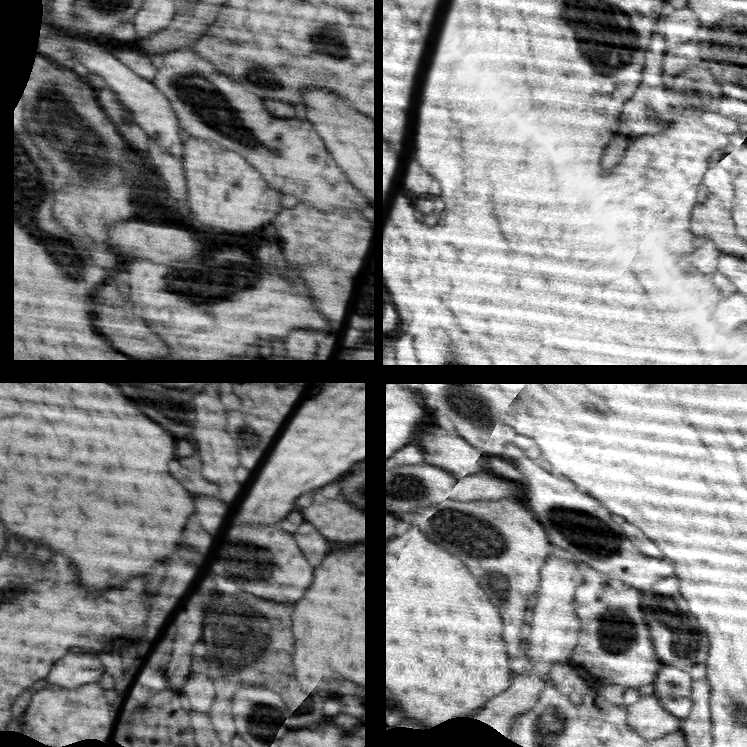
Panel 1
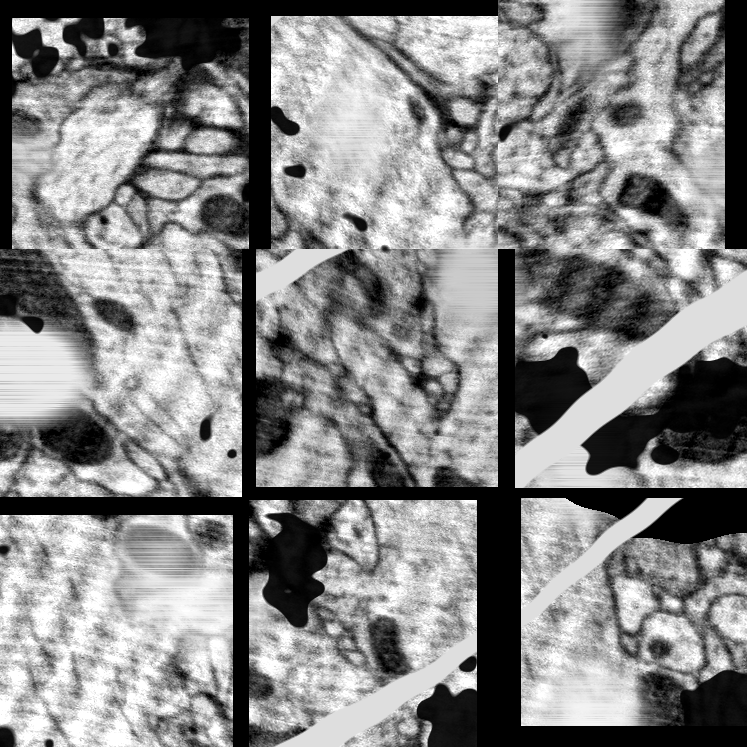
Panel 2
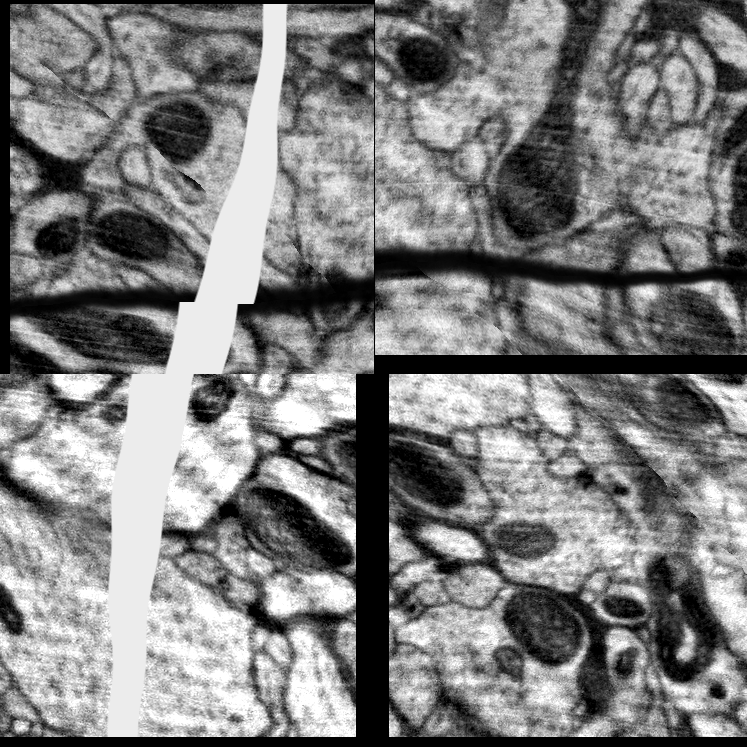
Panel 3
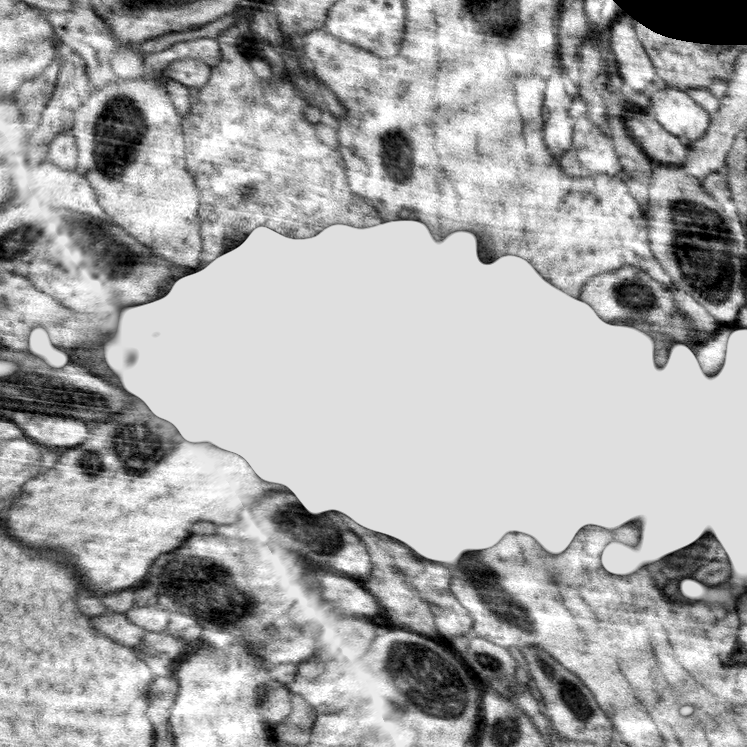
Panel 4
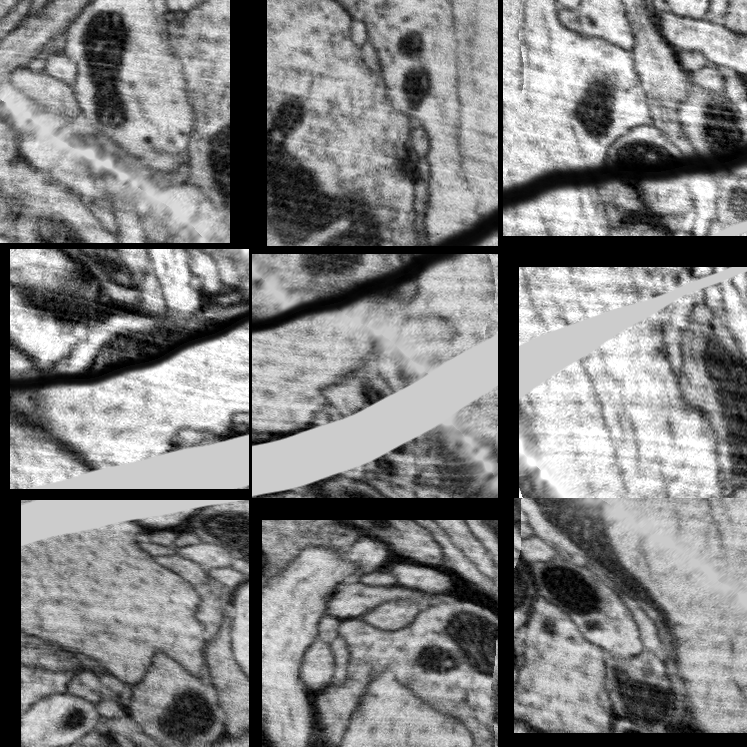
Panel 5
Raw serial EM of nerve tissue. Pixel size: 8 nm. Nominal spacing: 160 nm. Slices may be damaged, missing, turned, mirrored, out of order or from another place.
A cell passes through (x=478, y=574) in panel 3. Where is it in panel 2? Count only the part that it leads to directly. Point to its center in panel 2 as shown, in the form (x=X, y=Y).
(x=174, y=186)

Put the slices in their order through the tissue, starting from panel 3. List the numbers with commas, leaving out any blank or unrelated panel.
3, 4, 5, 2, 1

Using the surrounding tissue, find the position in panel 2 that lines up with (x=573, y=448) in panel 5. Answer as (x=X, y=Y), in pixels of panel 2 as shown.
(x=97, y=275)

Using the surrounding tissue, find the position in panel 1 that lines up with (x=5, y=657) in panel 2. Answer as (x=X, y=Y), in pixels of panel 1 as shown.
(x=495, y=262)

